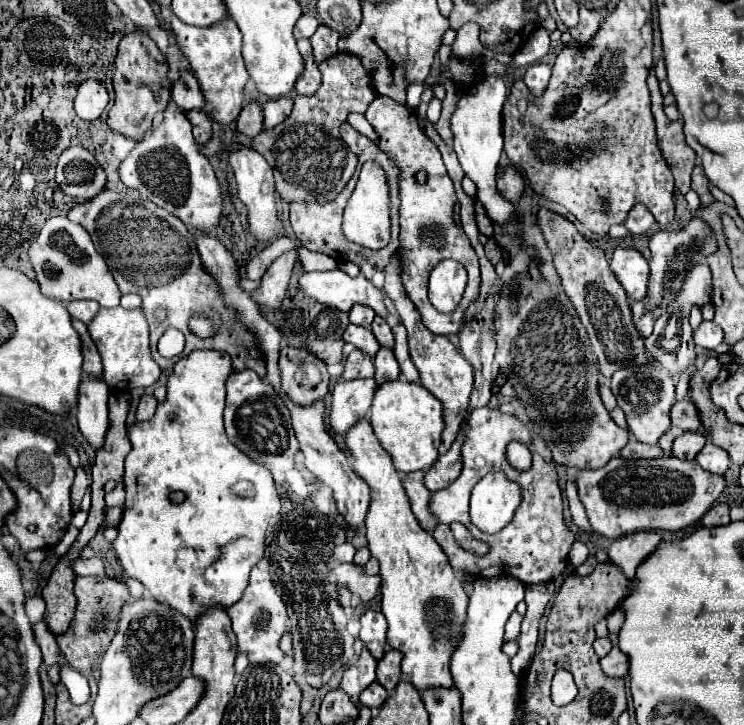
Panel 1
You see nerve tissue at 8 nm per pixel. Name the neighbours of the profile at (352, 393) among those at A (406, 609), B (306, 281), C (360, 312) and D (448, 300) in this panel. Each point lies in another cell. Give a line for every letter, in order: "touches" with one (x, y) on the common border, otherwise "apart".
A: touches (354, 423)
B: apart
C: apart
D: apart

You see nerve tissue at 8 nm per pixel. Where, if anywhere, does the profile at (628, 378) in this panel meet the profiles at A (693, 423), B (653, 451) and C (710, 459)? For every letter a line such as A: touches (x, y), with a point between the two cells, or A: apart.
A: touches (670, 415)
B: touches (643, 442)
C: apart

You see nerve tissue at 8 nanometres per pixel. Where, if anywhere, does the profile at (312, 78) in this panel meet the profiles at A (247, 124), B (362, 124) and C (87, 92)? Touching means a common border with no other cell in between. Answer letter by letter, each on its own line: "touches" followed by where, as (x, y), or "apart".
A: apart
B: apart
C: apart

